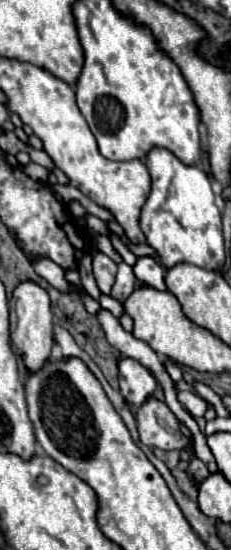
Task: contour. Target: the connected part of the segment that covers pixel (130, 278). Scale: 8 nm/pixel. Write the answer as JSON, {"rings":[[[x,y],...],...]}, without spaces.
{"rings":[[[125,262],[119,263],[116,282],[114,282],[114,286],[112,286],[110,296],[116,298],[118,302],[124,302],[124,300],[134,292],[134,286],[136,286],[136,278],[134,278],[132,267]]]}

